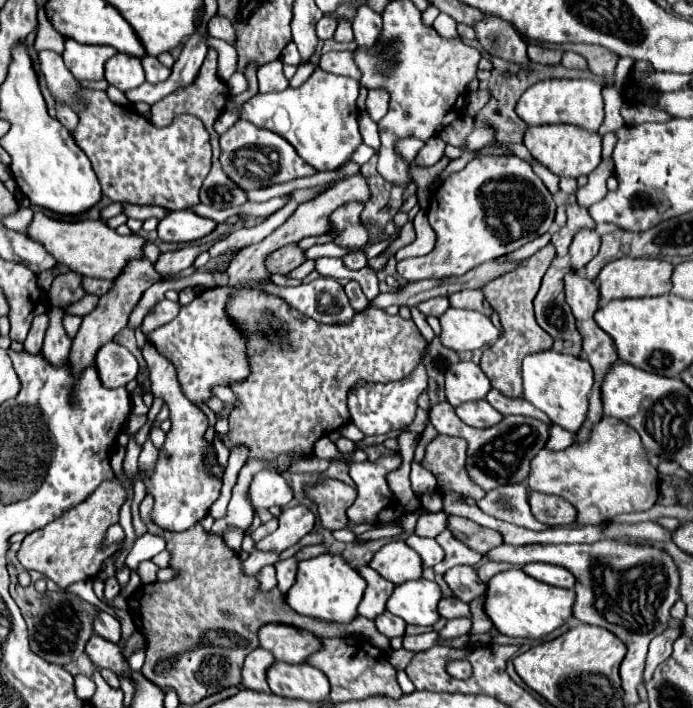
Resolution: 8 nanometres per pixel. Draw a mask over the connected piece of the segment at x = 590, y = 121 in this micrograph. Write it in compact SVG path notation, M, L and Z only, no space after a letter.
M543 80L523 92L515 112L529 128L543 124L573 124L587 132L597 132L603 122L601 84L591 80Z

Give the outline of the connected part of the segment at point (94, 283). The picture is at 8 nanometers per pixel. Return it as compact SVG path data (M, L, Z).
M83 276L81 286L87 294L95 294L95 296L103 296L113 288L111 280L97 280L97 278L89 278L89 276Z

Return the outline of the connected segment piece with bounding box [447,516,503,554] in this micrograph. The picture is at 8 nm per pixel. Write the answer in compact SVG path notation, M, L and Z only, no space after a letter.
M449 516L447 530L451 530L451 534L459 542L463 542L465 546L469 546L471 550L475 550L479 554L487 554L491 548L503 544L503 538L495 530L483 528L461 516Z

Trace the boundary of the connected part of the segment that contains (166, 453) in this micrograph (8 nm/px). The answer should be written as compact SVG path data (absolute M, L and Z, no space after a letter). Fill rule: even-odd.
M145 344L143 358L149 368L151 392L153 396L159 396L167 402L173 426L165 436L155 468L151 472L139 470L139 478L143 480L147 494L151 494L155 500L153 510L151 510L151 522L163 530L183 532L195 526L197 522L201 522L209 514L211 504L221 494L221 480L217 476L211 476L205 464L205 458L207 458L205 449L208 443L203 436L209 426L209 420L195 404L191 404L185 398L185 394L179 388L175 368L171 368L171 362L167 358L163 358L151 344Z

